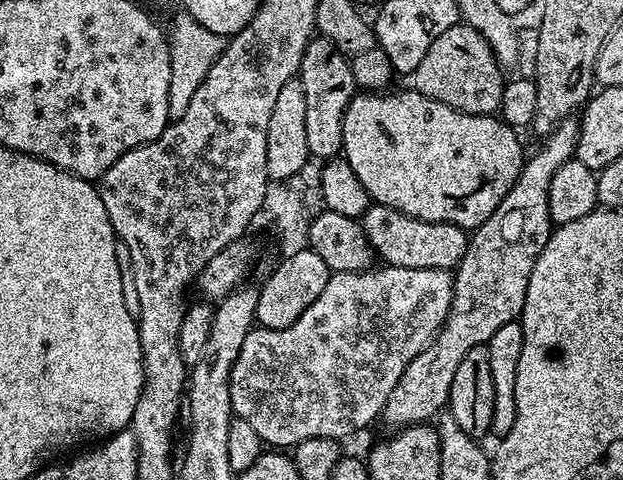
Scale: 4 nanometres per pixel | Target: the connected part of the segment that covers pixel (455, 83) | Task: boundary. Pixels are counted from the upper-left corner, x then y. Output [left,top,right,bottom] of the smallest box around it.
[413,23,505,115]

